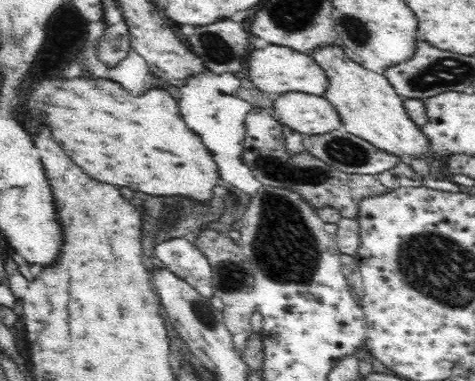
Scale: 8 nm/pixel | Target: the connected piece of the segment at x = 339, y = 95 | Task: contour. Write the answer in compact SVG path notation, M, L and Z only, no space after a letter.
M323 46L309 54L320 69L326 73L327 87L323 97L334 107L340 117L342 128L378 149L409 162L413 158L428 155L428 139L424 138L419 126L413 124L403 105L403 100L395 93L394 87L383 74L367 70L353 60L339 46Z

